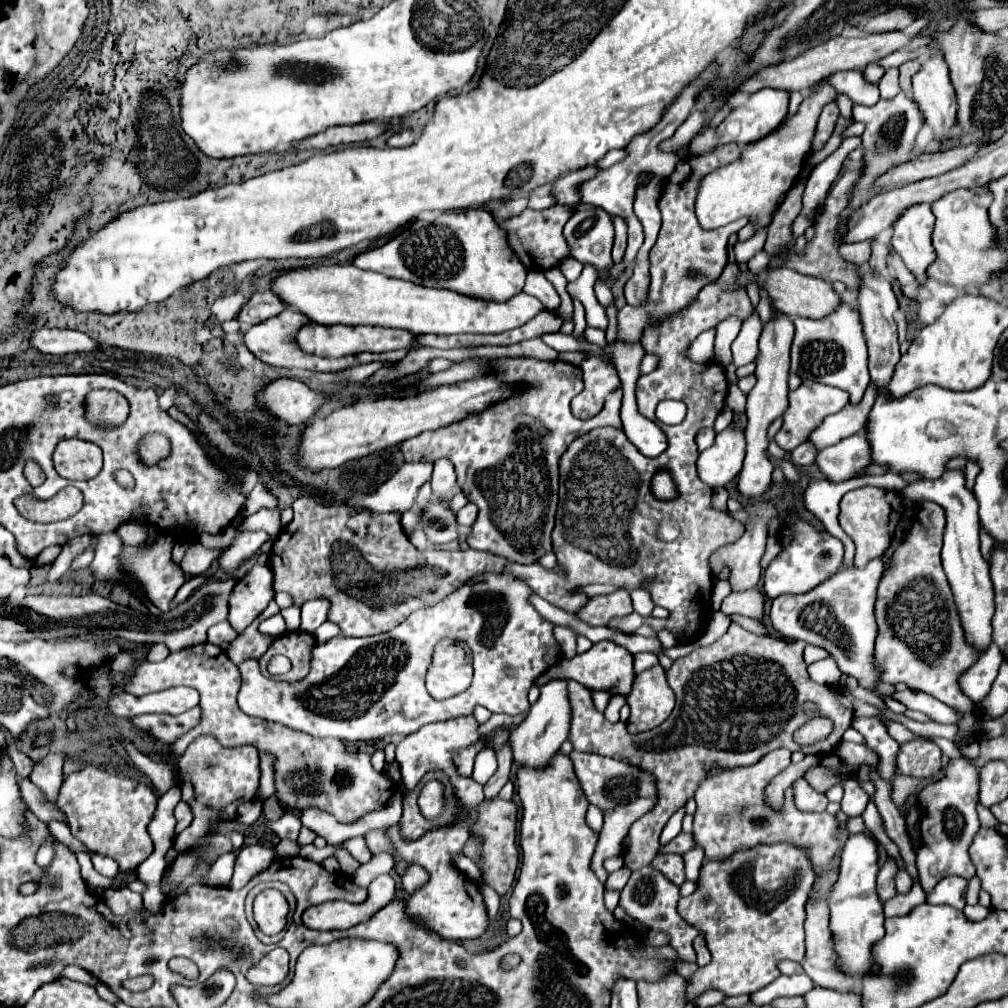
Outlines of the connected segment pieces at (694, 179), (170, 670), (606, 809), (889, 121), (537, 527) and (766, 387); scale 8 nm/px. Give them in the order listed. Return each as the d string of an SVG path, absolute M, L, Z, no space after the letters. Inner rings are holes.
M724 144L714 148L708 154L694 156L690 160L684 160L676 166L676 172L670 176L664 194L658 200L658 208L662 212L662 228L658 234L658 240L654 248L650 250L650 274L652 274L652 284L650 284L650 294L644 306L624 306L618 314L618 338L622 340L640 340L644 326L648 322L656 322L662 316L674 314L682 308L686 308L700 288L714 278L718 278L728 264L726 260L726 246L728 246L728 236L732 232L738 232L742 226L748 224L748 218L738 218L736 222L716 228L716 230L704 230L698 224L698 218L694 214L694 202L696 202L696 192L700 186L700 180L708 174L714 172L716 168L730 164L740 158L740 146L738 144Z
M198 644L194 648L184 648L172 652L162 662L142 662L134 670L134 676L128 676L122 686L124 692L135 696L143 696L152 692L165 690L175 686L192 686L200 692L200 722L180 736L172 750L176 756L184 752L184 748L200 734L212 734L226 746L240 746L250 744L258 748L258 752L268 752L274 756L274 786L276 792L272 794L278 802L288 806L290 810L304 810L304 808L320 808L332 814L338 822L356 822L360 816L384 808L396 792L394 782L388 778L386 772L376 772L370 762L370 754L364 752L348 752L346 746L336 738L312 738L304 732L294 732L278 722L262 720L244 714L238 704L236 696L240 690L240 670L238 666L226 656L220 646L214 644Z
M572 752L570 754L572 762L574 762L574 770L576 776L580 780L580 786L588 798L590 804L598 806L604 814L604 828L598 836L598 844L592 856L592 872L598 876L600 882L606 882L608 872L604 870L604 860L612 858L612 856L622 856L624 852L624 838L628 836L628 830L632 826L632 822L636 822L640 816L644 816L646 812L650 812L656 806L658 794L656 794L656 778L638 768L638 766L630 766L628 762L622 760L614 760L614 758L604 758L600 754L586 754L586 752Z
M898 94L892 100L880 100L874 106L854 106L854 120L856 122L864 122L866 130L862 134L862 176L858 178L854 190L852 190L852 198L850 198L850 206L846 210L846 214L840 218L840 230L846 232L846 220L848 214L858 210L862 204L866 204L870 198L878 196L880 190L874 190L874 182L882 176L882 172L886 174L890 168L904 164L912 158L912 150L916 144L916 134L922 128L922 114L918 112L918 106L914 104L914 100L910 100L904 94Z
M502 358L494 366L502 380L512 388L520 388L514 390L510 400L436 432L404 440L400 450L406 462L428 458L434 464L438 458L448 458L454 464L458 486L468 502L478 506L478 518L466 538L470 548L498 552L514 562L538 562L552 550L550 534L558 504L560 456L586 430L596 426L622 430L622 392L612 392L598 416L580 420L570 412L572 398L582 392L582 370L578 366L534 358Z
M772 306L772 320L764 324L762 336L760 336L760 356L756 360L756 386L748 394L748 406L746 406L746 416L748 416L748 426L746 426L746 458L744 458L744 468L738 474L738 492L746 498L758 498L770 488L772 480L772 470L774 464L768 460L768 428L770 424L780 418L786 408L788 408L788 372L790 372L790 346L794 338L794 322L790 316L778 312Z

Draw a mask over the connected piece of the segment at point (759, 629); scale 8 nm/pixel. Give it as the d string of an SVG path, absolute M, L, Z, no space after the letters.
M732 614L729 616L731 621L734 621L738 623L740 626L742 626L744 629L757 634L757 635L771 635L769 631L761 626L758 621L739 615L739 614Z

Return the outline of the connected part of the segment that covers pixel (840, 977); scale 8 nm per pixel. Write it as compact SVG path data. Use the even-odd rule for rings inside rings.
M822 896L818 900L808 898L806 902L806 922L804 922L804 932L806 932L806 956L804 956L804 972L816 982L816 986L830 988L836 992L854 992L856 988L856 978L846 976L838 966L836 966L836 954L834 954L834 940L830 938L832 932L828 928L830 916L828 916L828 896Z

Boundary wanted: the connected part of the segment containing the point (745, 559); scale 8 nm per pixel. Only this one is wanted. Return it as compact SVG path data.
M768 500L768 502L762 502L762 504L748 504L746 510L754 514L754 520L750 520L750 524L746 526L744 534L732 542L732 544L726 544L722 548L718 548L712 556L709 558L709 567L713 575L713 584L718 582L718 574L724 566L730 568L730 586L732 586L732 592L742 592L742 590L750 590L758 584L760 580L760 558L764 554L764 546L766 546L766 536L768 536L768 520L772 516L776 516L776 510L774 510L774 504L776 500Z

